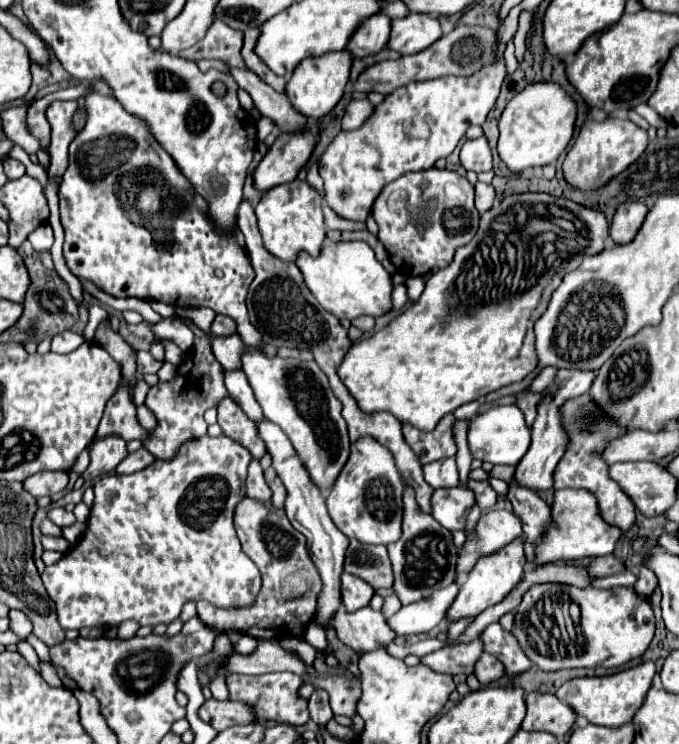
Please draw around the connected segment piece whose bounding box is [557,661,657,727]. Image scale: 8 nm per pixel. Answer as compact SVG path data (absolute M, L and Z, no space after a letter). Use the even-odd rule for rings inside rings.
M653 661L641 663L633 669L625 669L619 671L615 675L609 677L583 677L583 679L569 679L565 681L559 691L557 697L571 705L573 711L581 717L585 717L589 723L595 725L603 725L603 727L619 727L625 725L633 719L633 715L639 711L639 707L645 701L645 695L651 687L651 681L657 673L657 667Z

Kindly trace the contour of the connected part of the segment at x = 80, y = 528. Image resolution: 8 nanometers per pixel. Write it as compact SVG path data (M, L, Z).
M75 521L73 525L69 525L69 527L63 527L61 531L63 531L63 537L65 537L69 543L77 543L77 541L79 541L79 537L83 535L83 531L85 531L85 523L79 523L79 521Z

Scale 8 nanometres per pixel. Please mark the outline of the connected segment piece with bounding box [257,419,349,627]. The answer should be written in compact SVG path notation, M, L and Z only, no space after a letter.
M269 419L257 421L257 431L261 433L261 439L265 441L267 453L273 457L273 469L277 471L277 475L281 477L285 489L287 489L287 499L285 499L285 511L293 523L293 527L297 531L301 531L307 537L307 547L309 553L313 557L313 563L317 567L317 571L321 573L323 579L323 591L319 593L319 603L317 603L317 621L325 627L327 621L331 619L333 613L337 613L337 609L341 607L341 591L339 591L339 577L343 573L343 559L345 559L345 549L349 547L349 539L335 527L333 519L327 513L327 505L325 505L325 493L311 483L311 477L305 469L305 465L301 463L297 451L293 449L291 441L287 439L287 435L283 435L281 427L277 427L275 423L271 423Z

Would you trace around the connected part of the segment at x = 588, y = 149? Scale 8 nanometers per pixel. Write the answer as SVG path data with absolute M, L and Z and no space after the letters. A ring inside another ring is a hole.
M609 117L605 121L587 119L563 161L563 177L581 191L595 191L597 187L605 187L605 183L609 183L613 175L619 175L621 171L625 171L625 167L635 163L645 153L645 149L647 131L639 129L629 119L615 117Z

